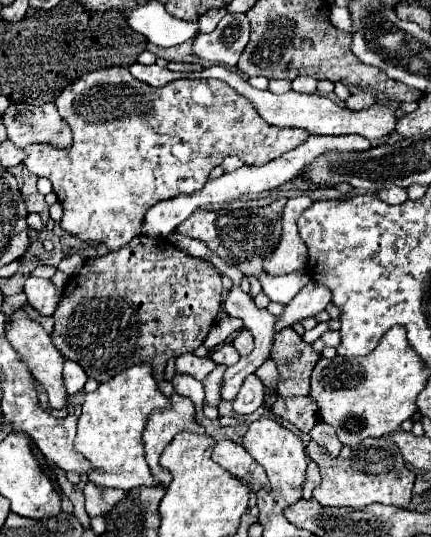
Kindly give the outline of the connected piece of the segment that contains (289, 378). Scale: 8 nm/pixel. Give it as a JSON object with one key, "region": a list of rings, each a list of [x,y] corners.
{"region":[[[285,327],[275,335],[271,359],[279,369],[279,395],[309,395],[309,375],[319,361],[319,355],[291,327]]]}

